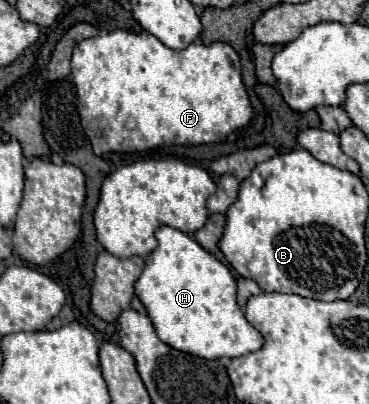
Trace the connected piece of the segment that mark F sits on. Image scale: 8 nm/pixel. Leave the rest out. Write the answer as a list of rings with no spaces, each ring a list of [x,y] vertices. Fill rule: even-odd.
[[[113,30],[109,34],[103,34],[103,36],[95,36],[95,38],[87,38],[83,42],[79,42],[73,50],[73,58],[71,58],[71,76],[73,76],[73,82],[77,86],[77,110],[79,110],[79,118],[81,118],[81,126],[87,134],[87,138],[91,140],[91,146],[93,146],[93,152],[97,156],[105,154],[105,152],[143,152],[143,150],[153,150],[153,148],[159,148],[159,146],[173,146],[173,144],[179,144],[179,146],[197,146],[197,144],[213,144],[213,142],[221,142],[227,138],[229,132],[237,130],[237,128],[243,128],[249,124],[249,120],[253,118],[253,106],[251,106],[251,100],[249,100],[249,94],[243,86],[243,80],[241,80],[241,64],[239,64],[239,56],[237,52],[225,44],[225,42],[213,42],[213,44],[191,44],[187,46],[185,50],[171,50],[167,48],[163,42],[159,42],[153,34],[147,34],[147,32],[141,32],[141,34],[135,34],[135,32],[127,32],[127,30]]]

